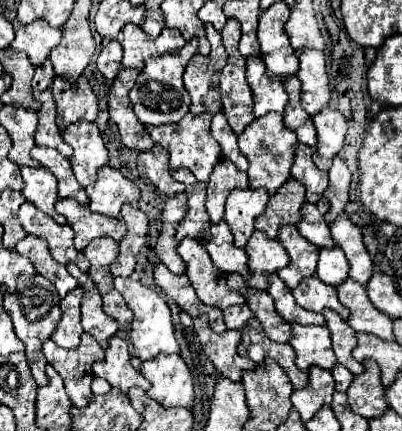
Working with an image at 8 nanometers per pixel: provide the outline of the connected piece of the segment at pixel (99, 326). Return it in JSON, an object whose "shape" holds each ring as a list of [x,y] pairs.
{"shape":[[[68,263],[66,269],[72,277],[76,277],[80,287],[84,289],[82,327],[86,333],[90,333],[106,349],[110,337],[114,337],[118,331],[118,323],[102,311],[102,297],[100,297],[100,291],[94,287],[94,281],[90,279],[90,275],[80,271],[74,263]]]}

